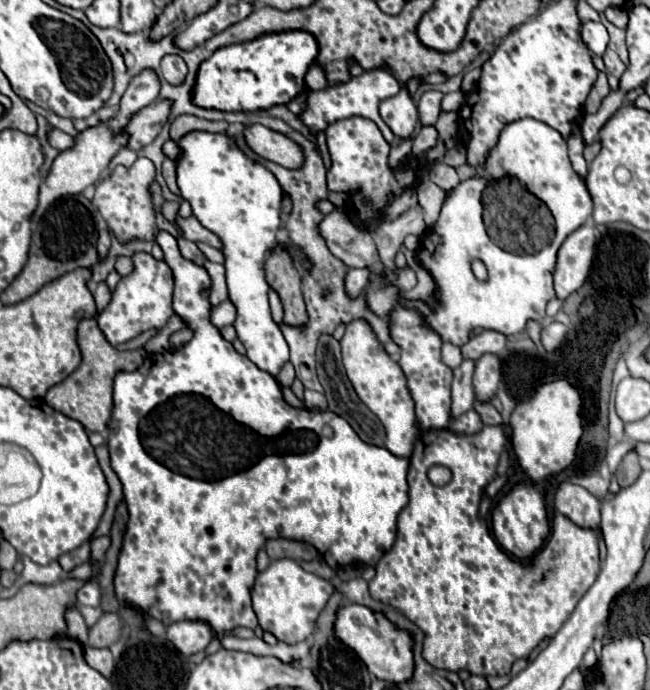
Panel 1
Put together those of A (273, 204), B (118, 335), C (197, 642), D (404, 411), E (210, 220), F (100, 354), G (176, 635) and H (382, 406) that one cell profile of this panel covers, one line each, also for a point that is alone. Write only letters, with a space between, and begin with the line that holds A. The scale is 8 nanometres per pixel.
A E
B
C G
D H
F

